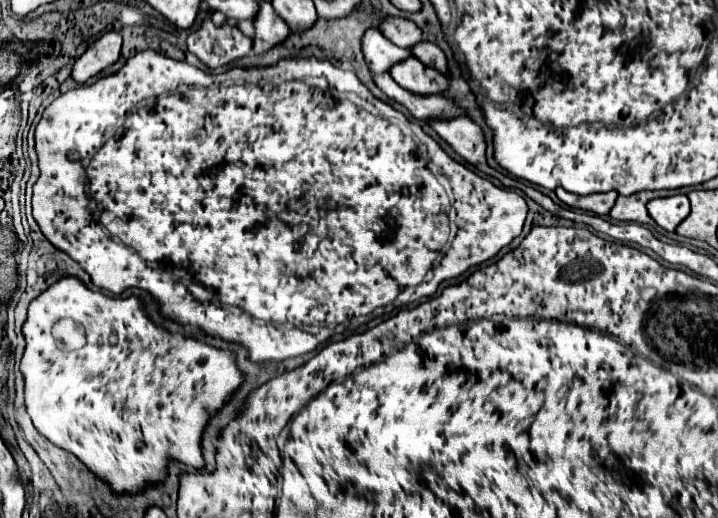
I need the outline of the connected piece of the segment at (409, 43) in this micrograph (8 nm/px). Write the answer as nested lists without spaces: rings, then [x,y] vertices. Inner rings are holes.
[[[387,20],[387,24],[381,24],[381,32],[401,48],[413,48],[423,42],[423,32],[411,20]]]

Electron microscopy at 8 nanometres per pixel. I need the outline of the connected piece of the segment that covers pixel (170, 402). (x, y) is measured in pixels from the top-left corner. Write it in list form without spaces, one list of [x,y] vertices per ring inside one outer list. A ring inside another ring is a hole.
[[[63,276],[63,278],[59,278],[53,286],[49,286],[35,300],[31,300],[29,310],[27,310],[27,320],[23,324],[23,336],[25,336],[27,346],[25,346],[19,370],[23,374],[25,410],[27,410],[29,418],[33,420],[35,428],[39,432],[43,432],[43,436],[47,436],[47,440],[51,444],[55,444],[57,448],[77,456],[87,466],[87,470],[93,472],[99,480],[107,482],[109,488],[115,494],[133,494],[135,496],[135,494],[141,494],[149,486],[163,484],[167,480],[167,476],[169,476],[169,470],[167,470],[169,460],[177,460],[177,462],[183,462],[183,464],[193,466],[193,468],[205,468],[205,460],[203,460],[203,452],[201,452],[203,430],[209,424],[209,420],[231,400],[231,396],[237,392],[237,388],[245,380],[241,370],[237,368],[237,358],[231,354],[231,350],[217,348],[217,346],[211,346],[211,344],[205,344],[205,342],[199,342],[199,340],[193,340],[193,338],[185,338],[185,336],[177,338],[173,334],[169,334],[167,330],[163,330],[161,326],[153,324],[147,318],[145,310],[143,310],[143,302],[135,300],[135,296],[131,296],[127,300],[121,300],[121,298],[111,298],[111,296],[106,296],[101,292],[93,292],[77,276]],[[61,318],[71,318],[71,320],[75,320],[77,324],[81,324],[85,328],[87,344],[83,348],[69,350],[69,348],[59,348],[57,346],[55,338],[51,336],[51,328]],[[107,392],[135,392],[135,396],[107,396]]]

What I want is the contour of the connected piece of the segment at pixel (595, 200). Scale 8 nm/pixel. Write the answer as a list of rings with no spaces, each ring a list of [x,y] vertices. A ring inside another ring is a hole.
[[[557,188],[555,190],[557,198],[575,208],[575,210],[583,210],[583,212],[593,212],[593,214],[609,214],[609,210],[613,208],[615,200],[617,200],[617,192],[611,190],[611,192],[595,192],[595,194],[589,194],[589,196],[571,196],[571,192],[563,192],[563,188]]]

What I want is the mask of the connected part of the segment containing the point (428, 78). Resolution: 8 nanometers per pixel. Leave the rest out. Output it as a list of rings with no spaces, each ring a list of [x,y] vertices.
[[[417,58],[407,60],[407,64],[395,64],[391,68],[395,82],[413,94],[443,94],[449,88],[449,78],[423,66]]]

